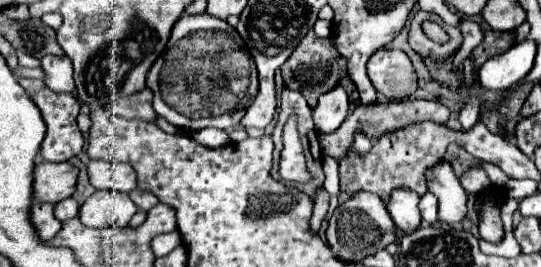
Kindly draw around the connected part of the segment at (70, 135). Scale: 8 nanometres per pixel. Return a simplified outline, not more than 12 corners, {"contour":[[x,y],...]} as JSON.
{"contour":[[18,79],[40,109],[46,161],[70,161],[82,151],[80,103],[40,79]]}

